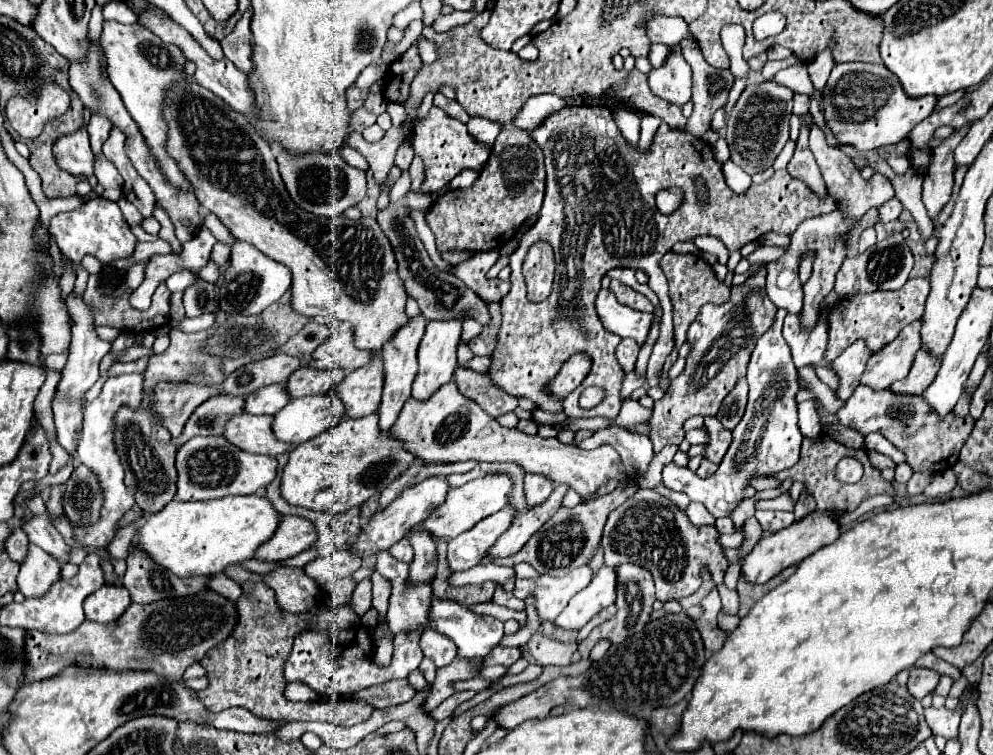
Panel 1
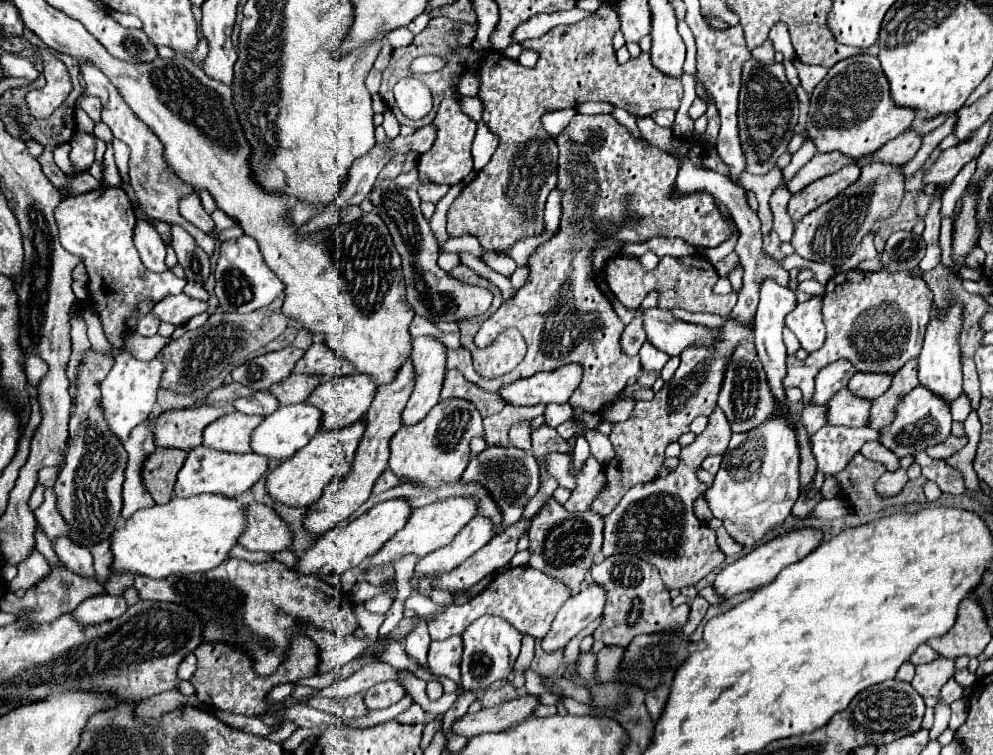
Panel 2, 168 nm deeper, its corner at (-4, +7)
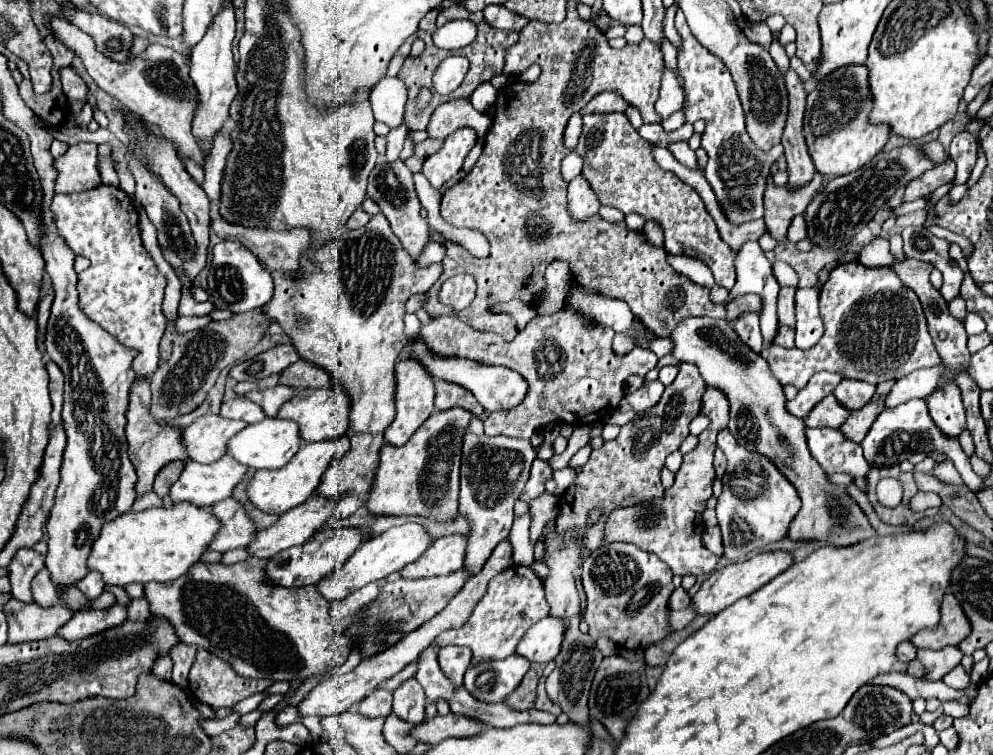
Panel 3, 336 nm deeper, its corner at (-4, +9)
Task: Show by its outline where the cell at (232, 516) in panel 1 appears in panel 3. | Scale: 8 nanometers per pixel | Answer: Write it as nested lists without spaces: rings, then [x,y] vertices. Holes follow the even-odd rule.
[[[191,503],[167,505],[147,511],[127,511],[103,525],[101,535],[91,545],[87,569],[101,573],[105,585],[129,585],[149,581],[173,581],[185,575],[191,565],[207,551],[207,543],[219,531],[219,521],[209,509]]]

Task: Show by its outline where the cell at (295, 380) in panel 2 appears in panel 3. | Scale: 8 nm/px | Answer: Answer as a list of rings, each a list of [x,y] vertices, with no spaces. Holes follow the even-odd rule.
[[[275,385],[271,389],[257,389],[257,391],[249,391],[245,393],[245,397],[253,403],[257,403],[267,417],[275,417],[279,407],[283,405],[283,401],[291,399],[291,387],[283,387],[283,385]]]

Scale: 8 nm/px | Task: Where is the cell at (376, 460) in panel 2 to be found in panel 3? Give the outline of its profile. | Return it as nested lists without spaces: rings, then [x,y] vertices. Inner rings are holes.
[[[311,495],[311,499],[307,499],[305,503],[301,503],[299,507],[283,513],[277,523],[273,523],[271,527],[267,529],[261,529],[255,533],[253,541],[245,547],[249,551],[251,557],[257,557],[257,559],[269,559],[273,555],[277,555],[279,551],[287,549],[287,547],[293,547],[293,545],[299,545],[299,543],[305,543],[315,531],[319,531],[325,521],[329,517],[335,517],[335,519],[343,519],[345,515],[351,515],[355,513],[359,507],[363,505],[361,499],[355,499],[355,497],[343,497],[343,499],[323,499],[319,495]]]

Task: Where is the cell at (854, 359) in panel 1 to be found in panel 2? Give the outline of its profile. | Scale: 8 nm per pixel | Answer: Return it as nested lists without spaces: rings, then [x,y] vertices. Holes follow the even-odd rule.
[[[837,359],[835,363],[825,365],[815,377],[815,403],[827,403],[839,389],[847,387],[849,379],[855,373],[857,369],[849,359]]]

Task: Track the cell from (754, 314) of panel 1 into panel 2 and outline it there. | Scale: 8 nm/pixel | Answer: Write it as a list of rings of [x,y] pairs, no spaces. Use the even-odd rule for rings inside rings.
[[[727,319],[721,327],[719,333],[721,337],[715,337],[715,347],[713,345],[691,345],[681,353],[681,365],[675,371],[673,379],[665,383],[665,387],[655,393],[655,399],[651,401],[637,401],[635,411],[631,419],[625,423],[615,423],[613,433],[611,433],[611,443],[615,449],[615,461],[617,469],[607,469],[607,485],[599,493],[599,497],[593,501],[589,509],[595,509],[599,515],[607,515],[613,511],[613,507],[621,501],[621,497],[637,483],[647,483],[653,481],[659,473],[659,467],[663,465],[663,453],[665,447],[671,441],[677,441],[679,435],[689,431],[689,423],[697,415],[711,415],[713,409],[717,407],[717,397],[725,379],[725,369],[727,363],[731,361],[733,351],[753,339],[753,321],[749,325],[743,325],[735,319]]]

